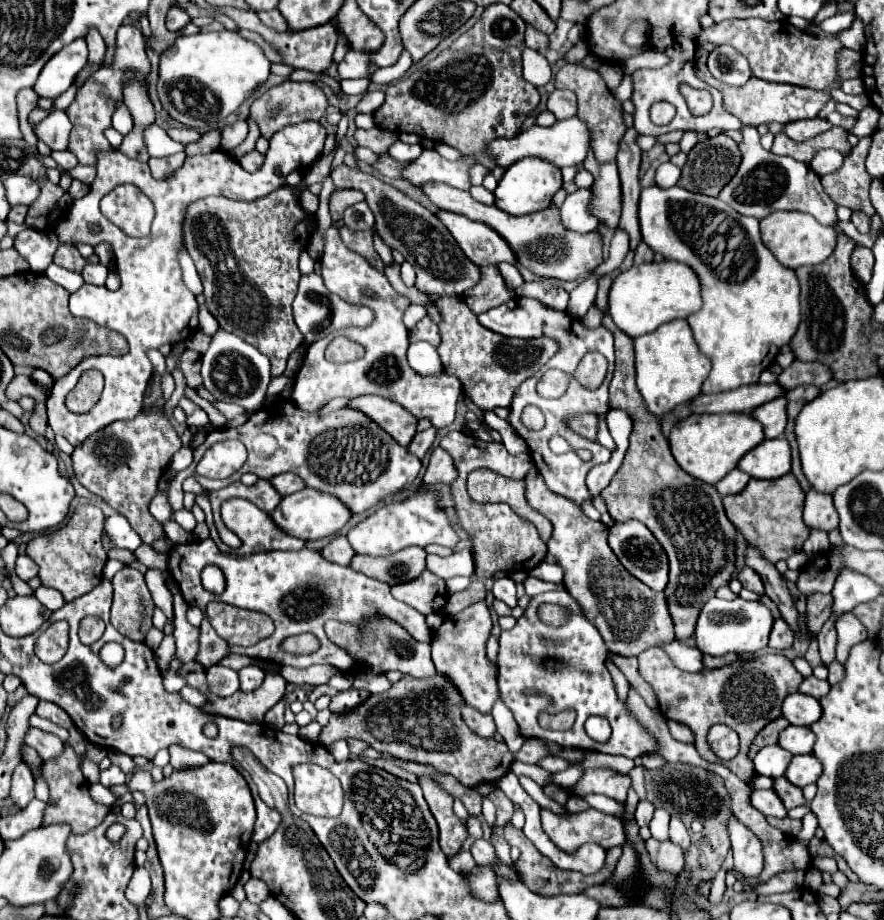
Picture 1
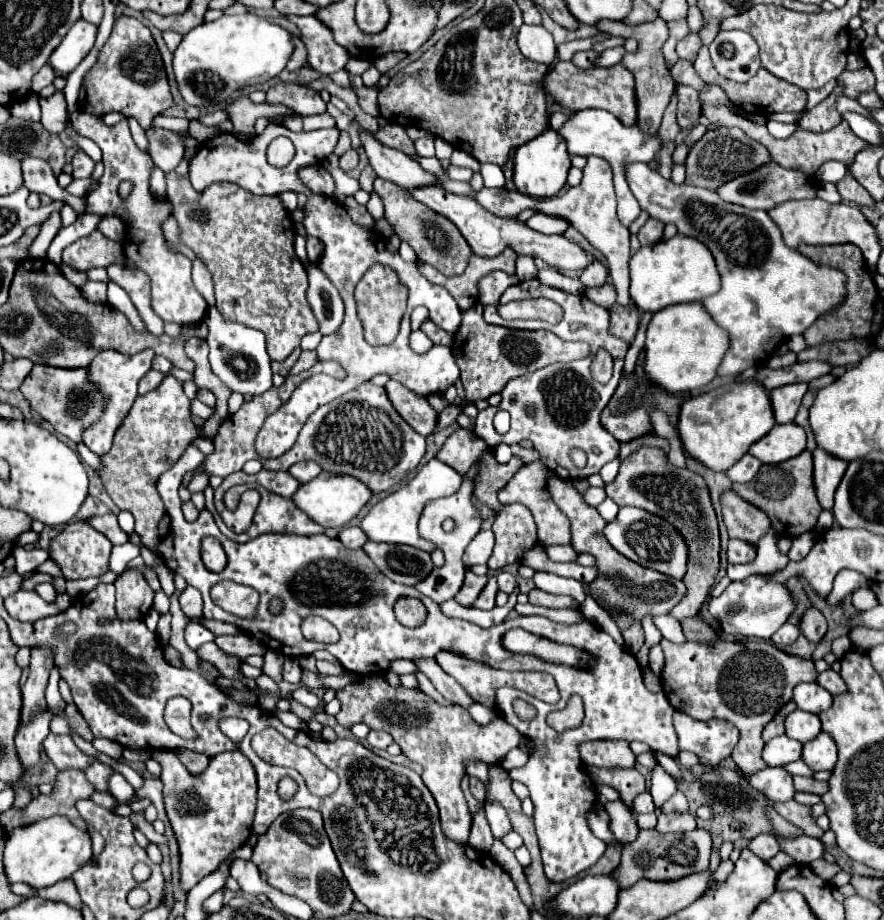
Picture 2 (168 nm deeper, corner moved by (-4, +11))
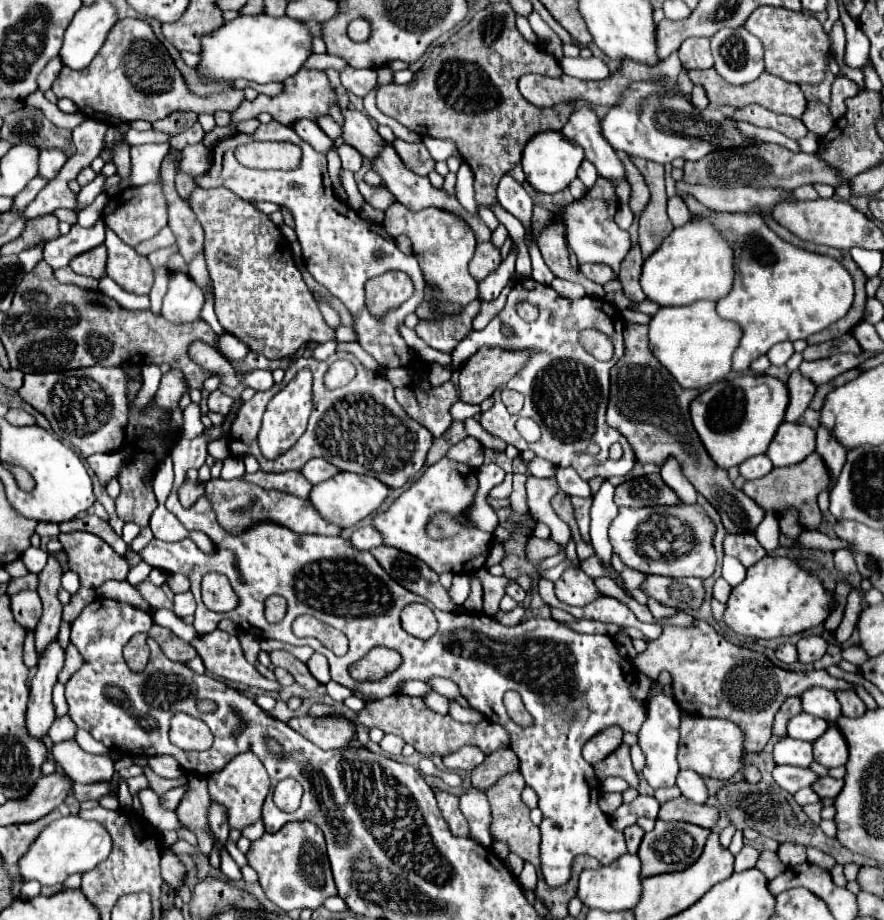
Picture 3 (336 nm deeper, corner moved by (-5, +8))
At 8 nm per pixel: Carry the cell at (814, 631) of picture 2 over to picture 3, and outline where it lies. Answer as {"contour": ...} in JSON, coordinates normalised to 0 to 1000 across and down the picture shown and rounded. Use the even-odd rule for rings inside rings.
{"contour":[[[912,691],[903,696],[900,707],[903,707],[903,720],[907,722],[919,722],[928,717],[934,711],[934,696],[930,691]]]}

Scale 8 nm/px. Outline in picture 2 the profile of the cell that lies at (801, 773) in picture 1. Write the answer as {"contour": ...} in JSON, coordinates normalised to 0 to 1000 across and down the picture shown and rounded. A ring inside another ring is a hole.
{"contour":[[[926,797],[920,805],[908,810],[911,832],[920,838],[940,838],[947,829],[947,812],[945,805],[936,797]]]}

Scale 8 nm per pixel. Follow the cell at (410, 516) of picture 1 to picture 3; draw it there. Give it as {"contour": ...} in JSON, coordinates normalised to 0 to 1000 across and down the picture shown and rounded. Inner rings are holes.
{"contour":[[[500,498],[491,507],[482,509],[477,520],[473,520],[459,535],[455,535],[455,539],[448,541],[446,548],[437,557],[425,559],[423,574],[428,574],[428,578],[432,578],[437,593],[446,593],[455,600],[462,600],[462,602],[475,607],[491,622],[495,622],[495,624],[511,622],[511,624],[532,626],[548,615],[552,600],[554,600],[557,580],[541,576],[536,572],[529,572],[527,574],[527,589],[525,589],[526,573],[511,585],[491,587],[484,583],[482,572],[495,557],[505,557],[507,561],[520,565],[529,557],[529,552],[534,550],[538,533],[541,533],[538,509],[532,509],[529,504],[520,504],[509,498]]]}

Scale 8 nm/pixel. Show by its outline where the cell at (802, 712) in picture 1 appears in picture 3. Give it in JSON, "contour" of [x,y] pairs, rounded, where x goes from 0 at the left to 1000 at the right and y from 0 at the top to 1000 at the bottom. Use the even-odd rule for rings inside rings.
{"contour":[[[914,748],[907,754],[907,767],[910,767],[910,774],[925,778],[925,780],[932,780],[939,787],[952,778],[950,763],[948,763],[946,754],[934,748]]]}

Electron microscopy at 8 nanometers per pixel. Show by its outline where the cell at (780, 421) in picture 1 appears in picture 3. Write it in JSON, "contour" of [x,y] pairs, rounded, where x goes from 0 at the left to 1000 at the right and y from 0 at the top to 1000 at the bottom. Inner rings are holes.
{"contour":[[[898,402],[891,411],[891,424],[894,424],[894,439],[889,446],[889,457],[900,459],[914,443],[919,430],[923,426],[923,420],[919,413],[907,409],[905,402]]]}

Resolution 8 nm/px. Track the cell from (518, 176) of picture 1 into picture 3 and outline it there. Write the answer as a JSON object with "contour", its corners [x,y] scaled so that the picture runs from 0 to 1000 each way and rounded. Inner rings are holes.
{"contour":[[[622,141],[622,143],[606,146],[595,157],[593,170],[590,170],[590,180],[593,180],[595,196],[602,200],[604,207],[615,209],[615,211],[629,211],[638,204],[643,204],[643,200],[652,193],[652,187],[654,187],[658,174],[661,174],[661,165],[658,165],[658,161],[654,161],[654,157],[640,152],[640,148],[636,148],[633,141]]]}

